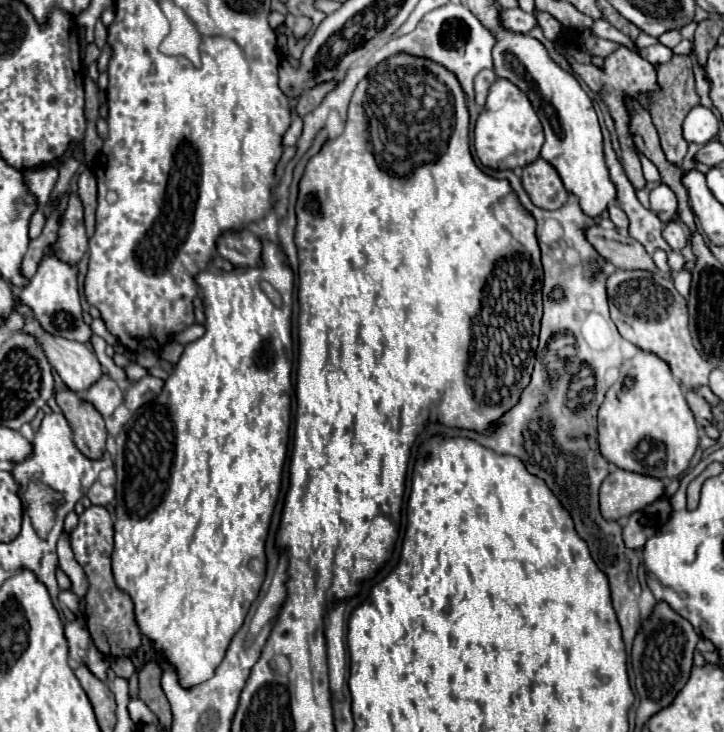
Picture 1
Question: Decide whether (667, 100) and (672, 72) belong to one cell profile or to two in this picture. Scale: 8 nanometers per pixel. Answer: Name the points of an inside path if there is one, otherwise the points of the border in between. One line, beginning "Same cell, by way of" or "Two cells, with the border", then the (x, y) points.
Same cell, by way of (668, 86)

